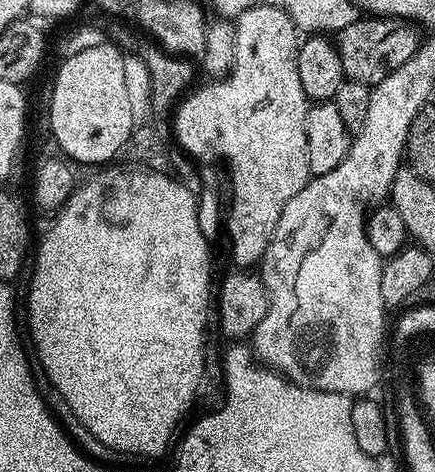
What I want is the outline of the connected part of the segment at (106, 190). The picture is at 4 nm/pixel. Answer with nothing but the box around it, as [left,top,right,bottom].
[32,171,214,455]

